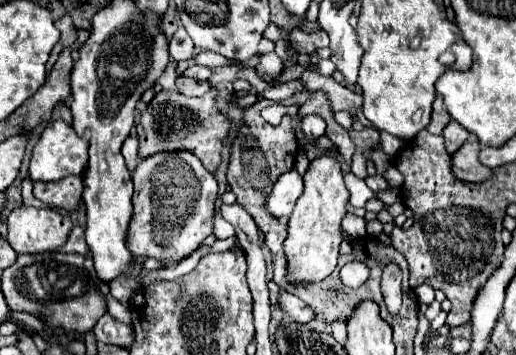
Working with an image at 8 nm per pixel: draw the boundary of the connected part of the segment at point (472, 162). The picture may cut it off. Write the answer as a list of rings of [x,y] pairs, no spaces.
[[[466,141],[464,147],[458,149],[458,153],[452,155],[454,161],[454,173],[462,181],[486,181],[494,175],[490,167],[484,167],[478,159],[480,143],[478,141]]]

